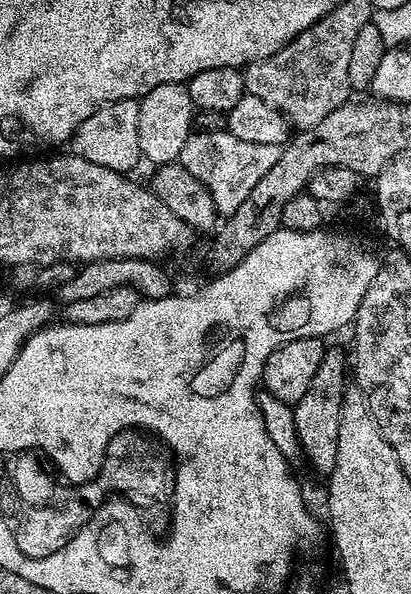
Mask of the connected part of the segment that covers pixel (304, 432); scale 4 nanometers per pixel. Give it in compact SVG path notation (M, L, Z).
M333 346L327 347L324 358L320 362L320 370L316 370L316 378L312 378L312 386L300 398L298 404L293 405L296 434L299 438L301 455L307 462L322 474L328 474L336 466L336 442L340 434L340 410L342 409L342 395L348 387L348 356Z

